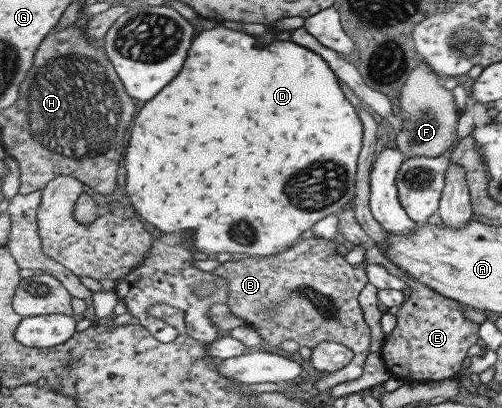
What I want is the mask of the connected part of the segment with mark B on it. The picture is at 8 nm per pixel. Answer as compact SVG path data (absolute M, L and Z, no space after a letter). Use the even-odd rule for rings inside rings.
M324 238L302 239L286 253L275 256L249 256L244 259L226 261L213 270L214 274L228 280L229 299L227 305L232 312L243 318L245 324L261 332L263 341L270 347L280 347L284 340L292 340L300 347L314 349L322 341L338 343L348 348L353 357L350 362L336 372L326 373L316 381L319 391L327 391L335 384L356 380L363 371L365 358L370 347L370 328L365 323L364 311L357 302L357 297L367 284L362 268L352 268L342 256L336 254L336 244Z

